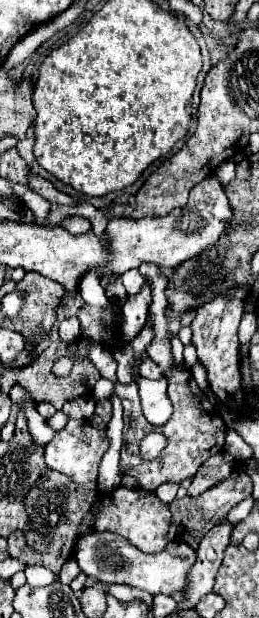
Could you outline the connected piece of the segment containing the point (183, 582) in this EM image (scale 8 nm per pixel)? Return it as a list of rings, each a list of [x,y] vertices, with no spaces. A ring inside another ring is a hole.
[[[93,532],[85,538],[81,538],[79,542],[79,552],[77,552],[77,564],[79,568],[103,582],[103,584],[129,584],[133,588],[145,590],[149,594],[165,594],[171,596],[175,592],[185,592],[187,586],[187,576],[189,570],[193,568],[193,562],[197,560],[197,552],[185,544],[185,542],[169,542],[169,546],[163,552],[157,554],[145,554],[137,548],[133,548],[133,544],[125,538],[121,538],[119,534],[113,532]]]

